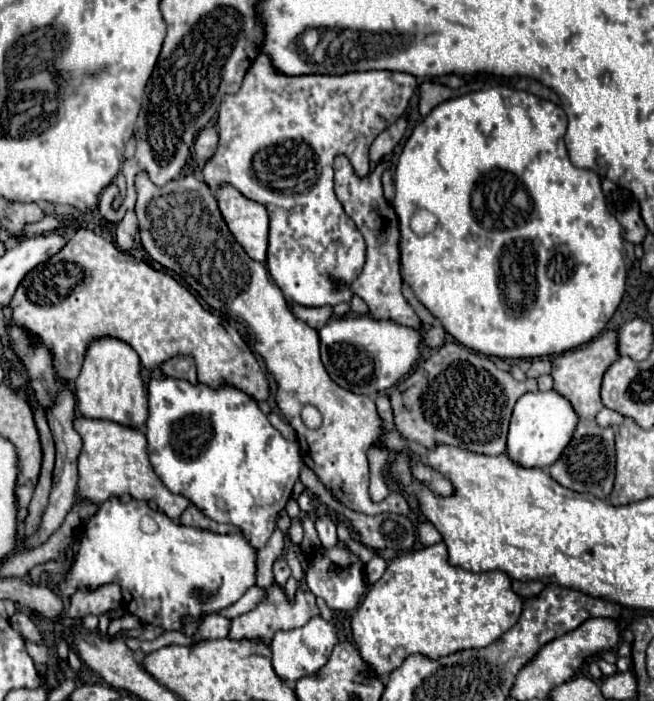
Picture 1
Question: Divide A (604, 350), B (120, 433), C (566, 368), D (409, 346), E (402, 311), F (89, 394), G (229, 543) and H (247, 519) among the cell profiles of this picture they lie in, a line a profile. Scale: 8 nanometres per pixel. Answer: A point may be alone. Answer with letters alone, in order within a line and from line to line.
A C
B
D
E
F
G
H

